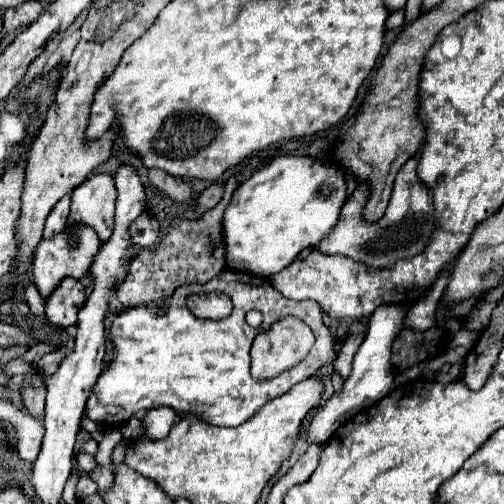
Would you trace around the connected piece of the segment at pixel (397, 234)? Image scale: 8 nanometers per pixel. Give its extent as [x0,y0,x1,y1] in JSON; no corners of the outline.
[317,158,435,268]

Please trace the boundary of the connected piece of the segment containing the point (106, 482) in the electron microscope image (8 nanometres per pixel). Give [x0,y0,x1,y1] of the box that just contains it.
[89,468,114,493]

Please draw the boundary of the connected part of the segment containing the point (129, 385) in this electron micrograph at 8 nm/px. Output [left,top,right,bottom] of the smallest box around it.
[83,270,335,426]

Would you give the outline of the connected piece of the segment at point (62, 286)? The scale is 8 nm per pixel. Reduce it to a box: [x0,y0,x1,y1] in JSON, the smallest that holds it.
[45,278,87,328]

